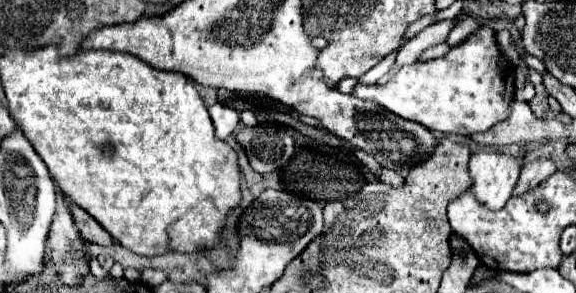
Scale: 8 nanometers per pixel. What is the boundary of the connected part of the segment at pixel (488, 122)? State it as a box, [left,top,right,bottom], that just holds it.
[353,27,515,135]

